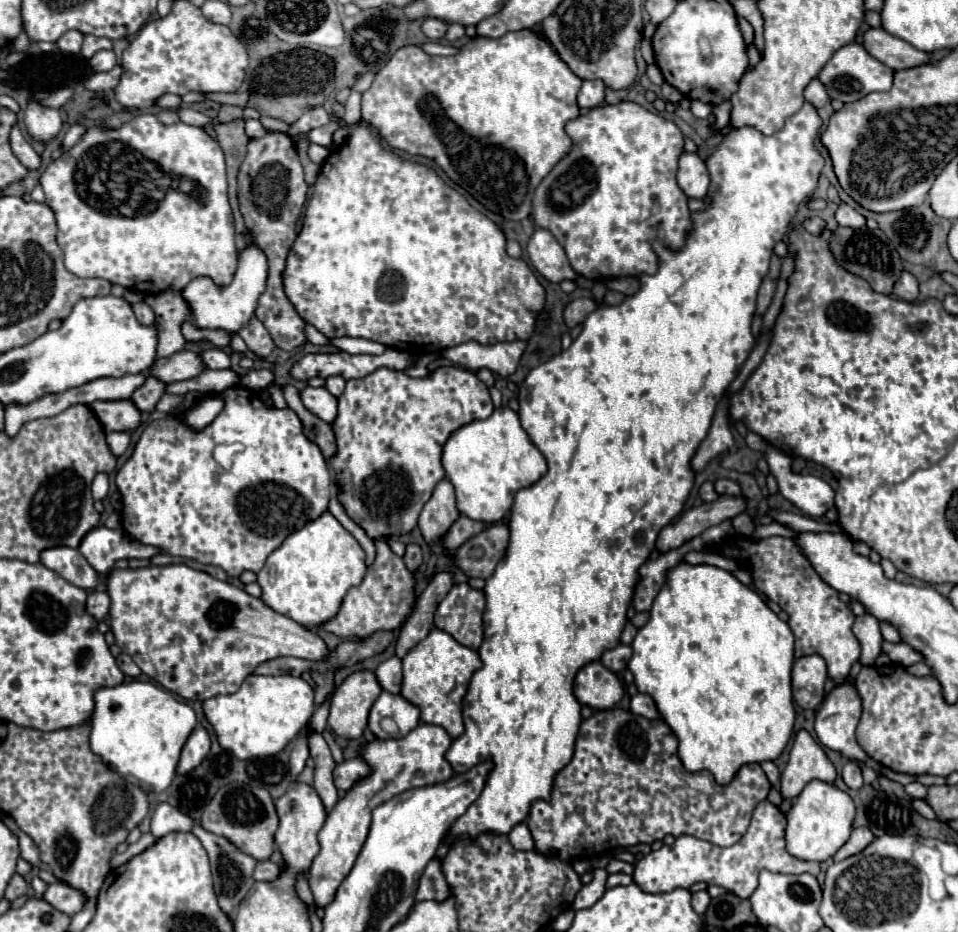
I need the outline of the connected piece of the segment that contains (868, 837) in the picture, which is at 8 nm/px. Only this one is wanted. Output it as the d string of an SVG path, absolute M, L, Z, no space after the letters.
M857 827L857 829L853 829L849 841L835 853L833 859L835 859L835 861L843 861L843 859L847 859L847 857L851 857L851 855L863 851L873 839L875 839L875 837L873 837L873 833L871 833L867 827Z

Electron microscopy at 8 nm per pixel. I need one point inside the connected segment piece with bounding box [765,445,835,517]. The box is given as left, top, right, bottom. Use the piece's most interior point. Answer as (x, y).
(812, 495)

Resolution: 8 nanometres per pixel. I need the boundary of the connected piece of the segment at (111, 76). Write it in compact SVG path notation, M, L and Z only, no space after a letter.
M117 65L117 67L113 67L113 69L107 71L107 73L93 73L83 85L85 85L85 89L89 89L89 91L105 93L105 91L111 91L111 89L117 87L121 73L123 73L123 69Z

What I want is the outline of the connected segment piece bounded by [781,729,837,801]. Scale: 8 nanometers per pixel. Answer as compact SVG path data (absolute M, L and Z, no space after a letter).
M803 729L797 733L787 767L781 773L781 795L783 799L793 801L809 781L819 779L833 783L835 775L835 767L827 759L823 747Z

